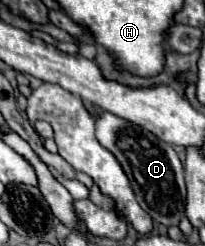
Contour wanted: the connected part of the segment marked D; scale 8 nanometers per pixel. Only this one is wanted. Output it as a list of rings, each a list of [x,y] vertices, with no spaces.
[[[87,103],[87,111],[95,117],[95,135],[99,143],[115,155],[119,165],[123,167],[137,203],[151,215],[153,221],[163,223],[165,227],[179,225],[181,217],[185,215],[185,179],[183,179],[183,165],[171,145],[153,137],[153,133],[133,125],[93,103]]]

